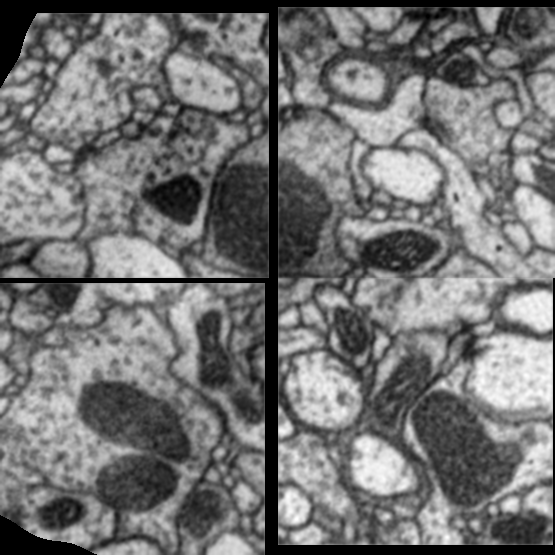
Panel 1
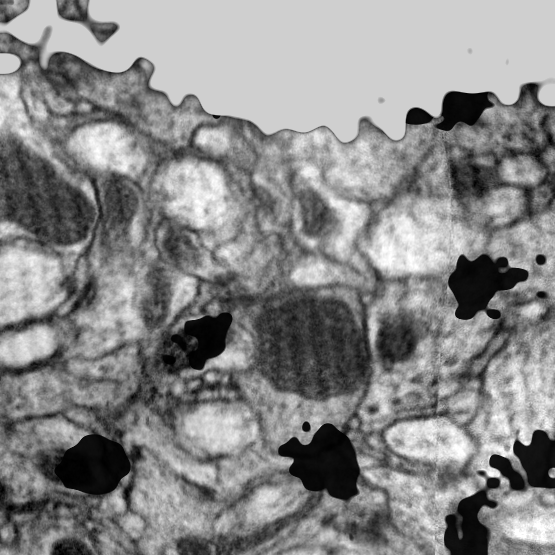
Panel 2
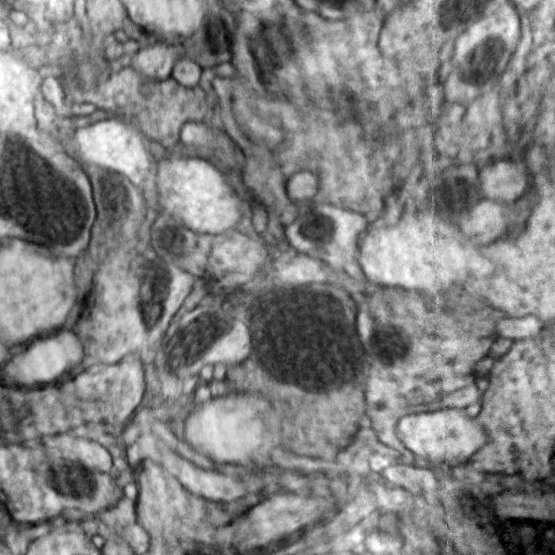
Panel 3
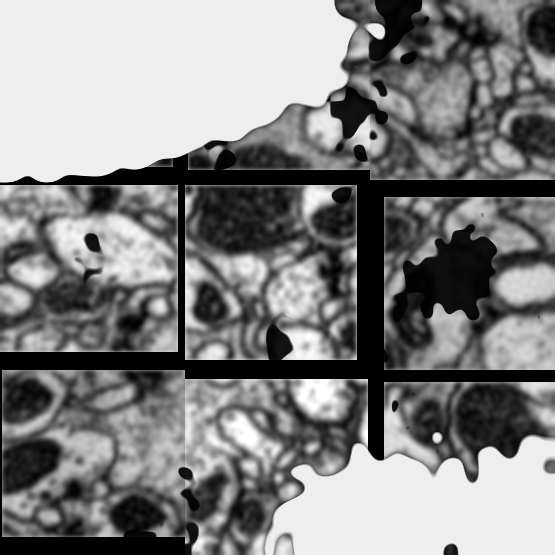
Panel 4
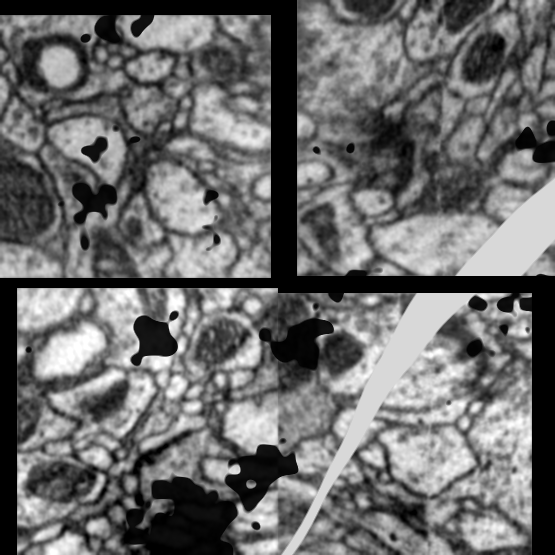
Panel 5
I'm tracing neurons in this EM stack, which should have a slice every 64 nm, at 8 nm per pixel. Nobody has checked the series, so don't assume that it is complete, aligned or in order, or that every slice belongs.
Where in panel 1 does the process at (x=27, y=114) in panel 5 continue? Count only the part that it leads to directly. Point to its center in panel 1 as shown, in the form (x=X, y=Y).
(x=405, y=538)

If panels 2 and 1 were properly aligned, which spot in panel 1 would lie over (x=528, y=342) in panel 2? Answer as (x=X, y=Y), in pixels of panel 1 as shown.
(x=76, y=125)

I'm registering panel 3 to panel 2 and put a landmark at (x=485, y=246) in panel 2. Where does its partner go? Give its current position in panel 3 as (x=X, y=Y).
(x=468, y=264)

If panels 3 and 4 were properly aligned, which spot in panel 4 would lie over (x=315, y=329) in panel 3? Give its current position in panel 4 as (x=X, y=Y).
(x=231, y=208)

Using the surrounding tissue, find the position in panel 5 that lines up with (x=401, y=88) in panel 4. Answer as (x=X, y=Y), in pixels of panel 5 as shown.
(x=215, y=485)

